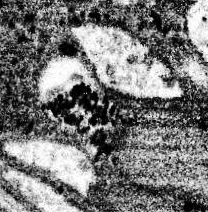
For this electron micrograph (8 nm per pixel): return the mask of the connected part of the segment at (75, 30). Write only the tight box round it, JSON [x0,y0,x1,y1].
[71,22,187,100]

